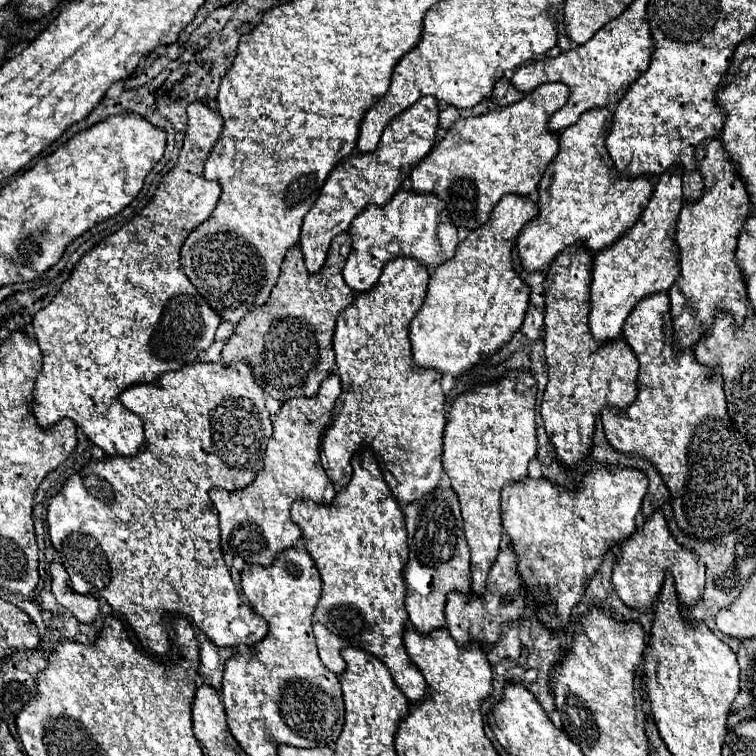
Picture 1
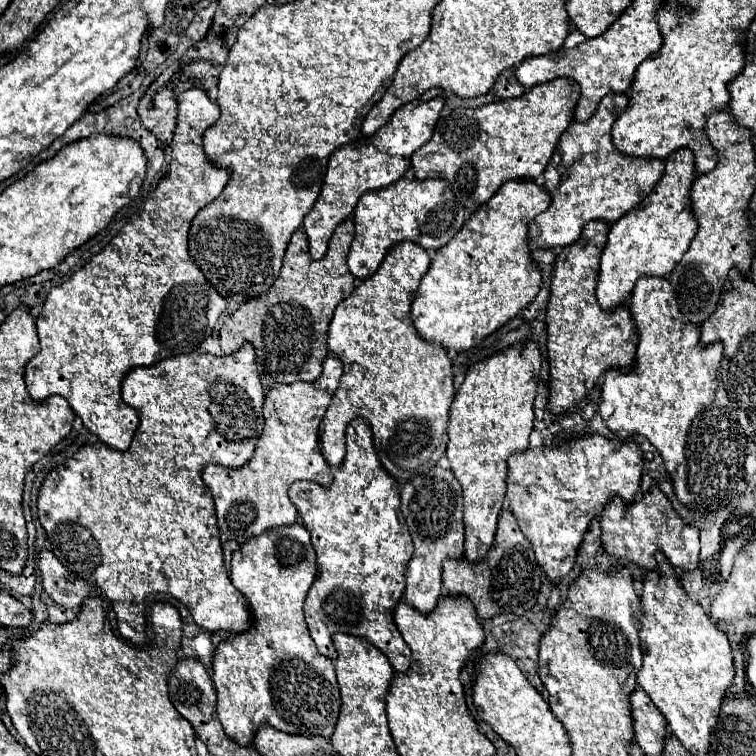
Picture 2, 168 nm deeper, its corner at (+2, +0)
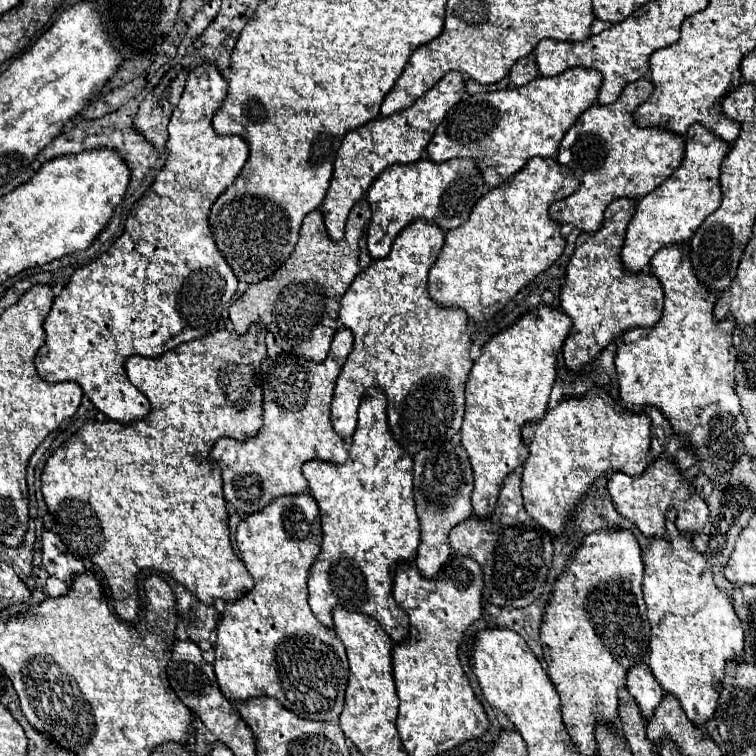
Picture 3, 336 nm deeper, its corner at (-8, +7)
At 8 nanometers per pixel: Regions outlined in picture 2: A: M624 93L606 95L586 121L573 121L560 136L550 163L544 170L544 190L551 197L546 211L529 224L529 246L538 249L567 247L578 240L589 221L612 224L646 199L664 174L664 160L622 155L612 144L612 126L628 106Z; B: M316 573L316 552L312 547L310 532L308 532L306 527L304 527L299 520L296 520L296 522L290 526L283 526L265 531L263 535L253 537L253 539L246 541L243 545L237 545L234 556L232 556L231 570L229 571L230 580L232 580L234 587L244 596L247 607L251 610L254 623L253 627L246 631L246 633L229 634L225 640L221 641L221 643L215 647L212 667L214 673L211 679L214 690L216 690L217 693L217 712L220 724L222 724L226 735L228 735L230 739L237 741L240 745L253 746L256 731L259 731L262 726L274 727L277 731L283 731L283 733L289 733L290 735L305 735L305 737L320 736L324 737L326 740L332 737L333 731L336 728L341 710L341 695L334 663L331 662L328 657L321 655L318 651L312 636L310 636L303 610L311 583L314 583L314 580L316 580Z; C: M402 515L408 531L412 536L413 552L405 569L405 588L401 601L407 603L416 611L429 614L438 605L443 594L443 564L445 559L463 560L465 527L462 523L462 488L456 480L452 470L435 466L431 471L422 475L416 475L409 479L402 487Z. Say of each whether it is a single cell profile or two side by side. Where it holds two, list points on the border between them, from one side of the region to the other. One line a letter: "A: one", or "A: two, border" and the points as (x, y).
A: one
B: one
C: one

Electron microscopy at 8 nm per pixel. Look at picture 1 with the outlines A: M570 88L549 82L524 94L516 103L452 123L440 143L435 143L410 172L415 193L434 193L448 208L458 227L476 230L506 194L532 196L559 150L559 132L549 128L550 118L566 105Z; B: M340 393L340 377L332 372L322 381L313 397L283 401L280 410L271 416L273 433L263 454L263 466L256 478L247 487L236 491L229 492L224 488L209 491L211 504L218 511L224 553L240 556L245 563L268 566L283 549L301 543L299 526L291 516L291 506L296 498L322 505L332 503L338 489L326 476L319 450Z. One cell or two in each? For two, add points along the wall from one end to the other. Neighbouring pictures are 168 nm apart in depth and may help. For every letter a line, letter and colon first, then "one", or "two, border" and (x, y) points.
A: one
B: one

